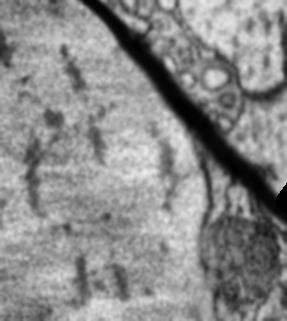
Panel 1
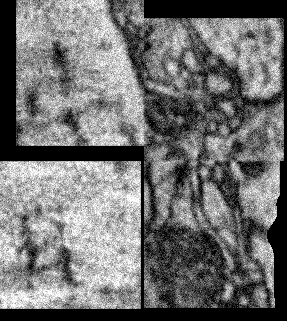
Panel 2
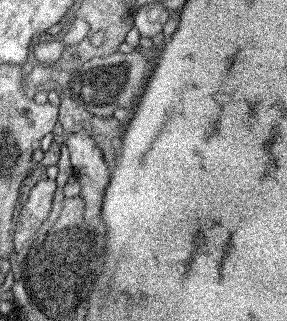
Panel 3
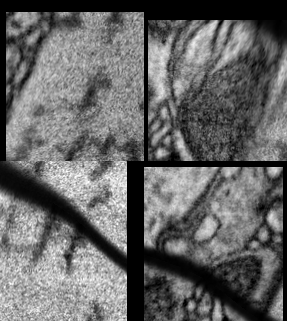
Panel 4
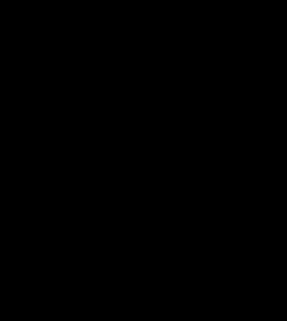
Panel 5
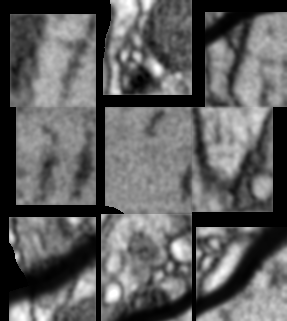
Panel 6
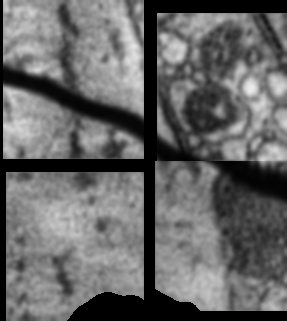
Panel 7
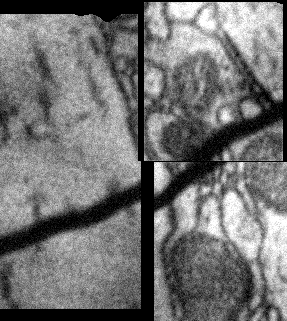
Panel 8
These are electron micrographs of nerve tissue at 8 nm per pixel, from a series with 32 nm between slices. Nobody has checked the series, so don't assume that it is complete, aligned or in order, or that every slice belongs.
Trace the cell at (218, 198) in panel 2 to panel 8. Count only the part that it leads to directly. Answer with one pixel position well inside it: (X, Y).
(241, 228)

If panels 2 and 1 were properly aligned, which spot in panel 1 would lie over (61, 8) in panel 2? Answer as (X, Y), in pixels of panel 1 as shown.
(66, 19)

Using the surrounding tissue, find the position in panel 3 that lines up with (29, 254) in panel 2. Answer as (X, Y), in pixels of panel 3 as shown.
(223, 265)

